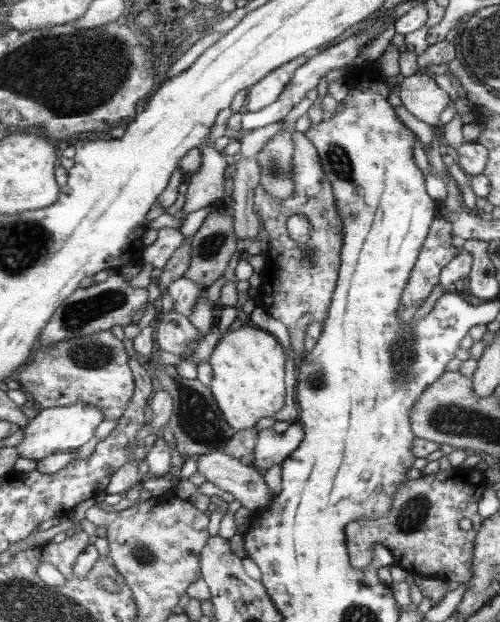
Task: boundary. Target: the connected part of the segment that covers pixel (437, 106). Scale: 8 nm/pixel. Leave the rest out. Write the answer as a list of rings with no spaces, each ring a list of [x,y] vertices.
[[[430,73],[405,77],[399,96],[408,112],[426,124],[440,128],[440,114],[446,110],[450,97]]]

